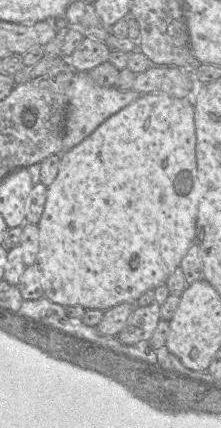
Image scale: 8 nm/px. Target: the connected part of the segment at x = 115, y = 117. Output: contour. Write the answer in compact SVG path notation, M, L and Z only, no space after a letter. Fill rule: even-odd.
M148 93L107 118L81 143L60 155L60 168L53 183L47 187L47 200L39 221L39 251L37 264L41 271L44 296L64 307L82 306L86 310L106 311L121 303L134 303L143 293L155 290L166 283L169 276L180 266L190 246L195 243L199 222L197 210L197 157L196 130L192 98L175 98L166 93Z

